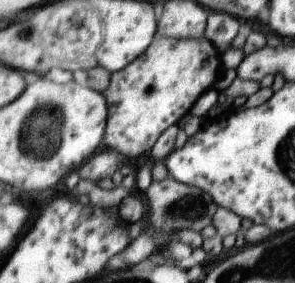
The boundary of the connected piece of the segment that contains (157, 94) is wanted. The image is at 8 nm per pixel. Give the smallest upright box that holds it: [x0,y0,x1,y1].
[102,35,224,158]

